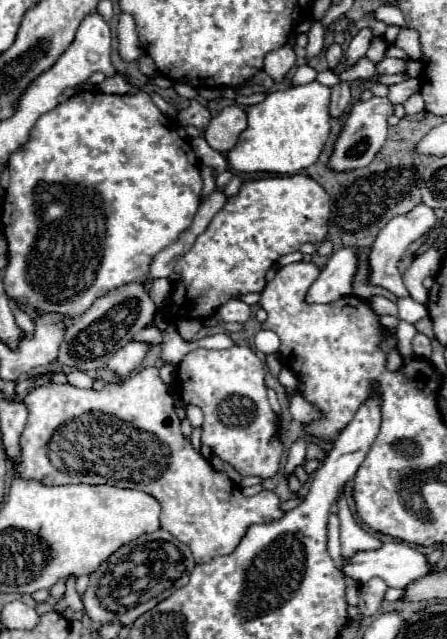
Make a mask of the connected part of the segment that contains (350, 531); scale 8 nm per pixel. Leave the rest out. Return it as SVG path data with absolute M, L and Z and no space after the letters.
M340 492L340 498L338 498L338 518L340 518L340 542L342 542L344 558L350 558L358 550L372 550L382 544L378 538L364 532L362 527L356 524L344 492Z

